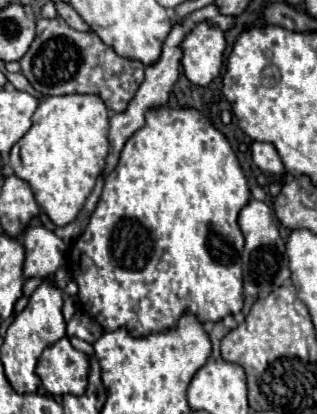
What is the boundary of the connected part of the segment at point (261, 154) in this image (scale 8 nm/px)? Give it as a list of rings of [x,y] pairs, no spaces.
[[[252,142],[250,150],[252,150],[252,160],[260,170],[270,172],[270,174],[278,174],[278,176],[284,174],[284,164],[282,164],[282,160],[280,160],[280,156],[272,144]]]

